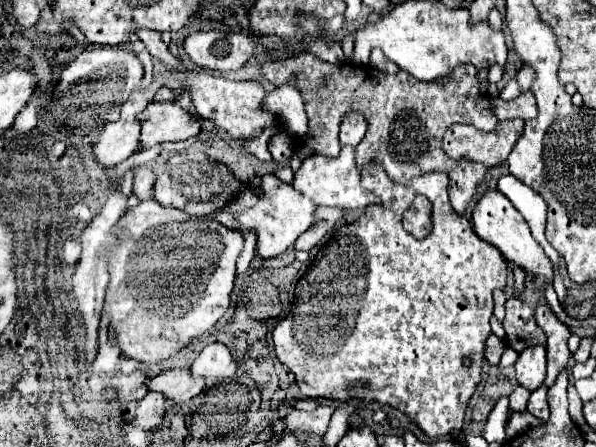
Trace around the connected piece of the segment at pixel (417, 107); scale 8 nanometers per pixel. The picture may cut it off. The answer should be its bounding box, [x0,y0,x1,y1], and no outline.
[260,54,498,216]

